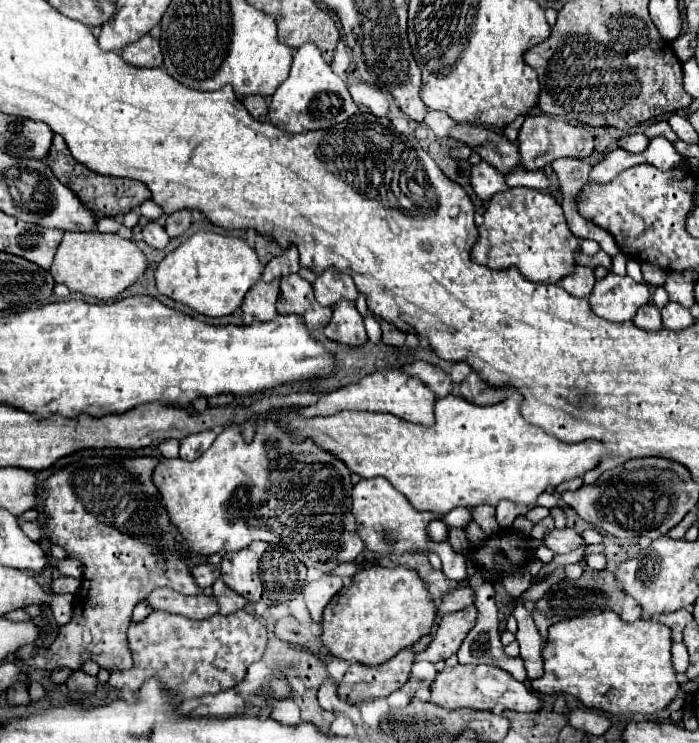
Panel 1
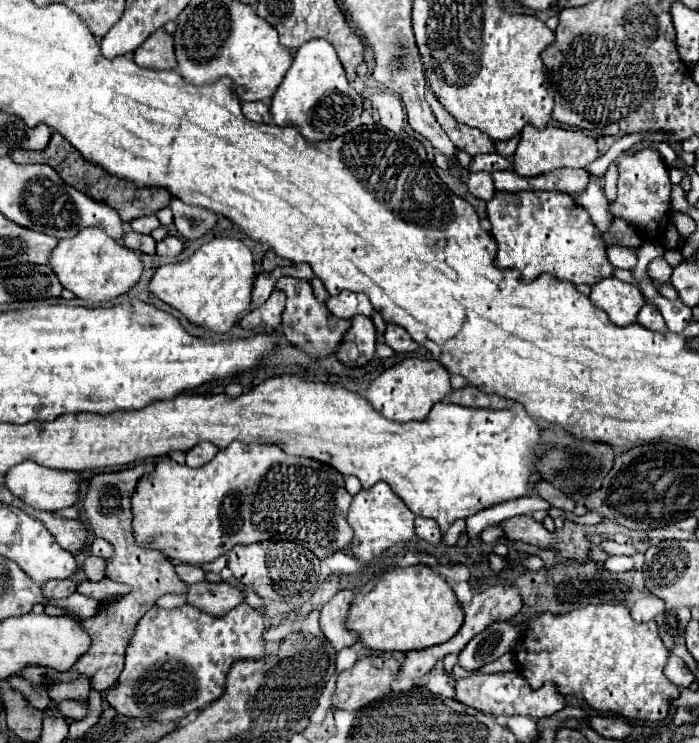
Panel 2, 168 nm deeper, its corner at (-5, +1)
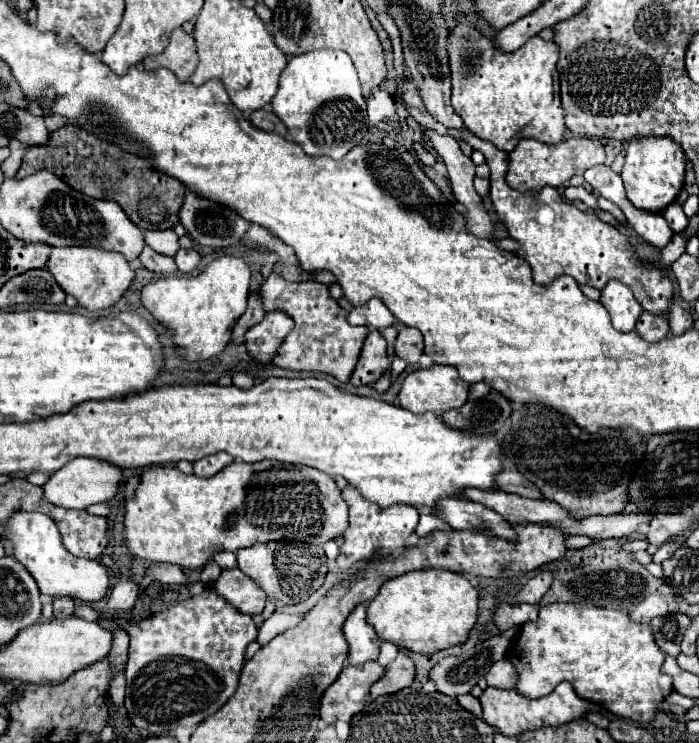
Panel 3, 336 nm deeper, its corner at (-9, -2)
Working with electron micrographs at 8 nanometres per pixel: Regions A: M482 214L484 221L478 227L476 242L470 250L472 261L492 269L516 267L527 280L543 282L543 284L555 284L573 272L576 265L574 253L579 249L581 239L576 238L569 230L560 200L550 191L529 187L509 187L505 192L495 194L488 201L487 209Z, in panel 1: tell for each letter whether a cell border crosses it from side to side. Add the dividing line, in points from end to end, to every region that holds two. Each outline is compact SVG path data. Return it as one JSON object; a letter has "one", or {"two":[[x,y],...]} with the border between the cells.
{"A":"one"}

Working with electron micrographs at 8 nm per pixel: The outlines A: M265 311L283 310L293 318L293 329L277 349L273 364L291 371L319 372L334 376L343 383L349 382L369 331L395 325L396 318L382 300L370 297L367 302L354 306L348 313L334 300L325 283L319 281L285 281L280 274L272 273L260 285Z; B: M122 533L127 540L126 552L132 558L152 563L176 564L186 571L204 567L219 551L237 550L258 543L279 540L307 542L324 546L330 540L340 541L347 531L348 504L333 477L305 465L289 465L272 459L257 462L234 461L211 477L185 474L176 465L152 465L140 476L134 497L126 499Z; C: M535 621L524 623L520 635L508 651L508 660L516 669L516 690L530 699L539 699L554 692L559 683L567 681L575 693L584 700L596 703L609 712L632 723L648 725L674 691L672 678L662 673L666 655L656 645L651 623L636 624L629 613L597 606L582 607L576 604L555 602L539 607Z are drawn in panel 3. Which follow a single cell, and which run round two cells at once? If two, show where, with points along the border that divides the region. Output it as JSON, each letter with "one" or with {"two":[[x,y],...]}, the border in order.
{"A":{"two":[[348,313],[346,319],[350,323],[364,325],[369,330]]},"B":"one","C":"one"}

